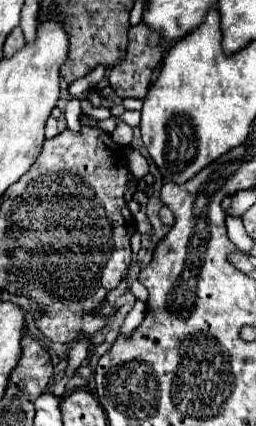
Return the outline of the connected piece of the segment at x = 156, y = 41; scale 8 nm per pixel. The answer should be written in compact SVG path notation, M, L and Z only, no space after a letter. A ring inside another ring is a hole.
M143 21L129 29L127 55L109 73L109 85L121 97L145 99L153 69L163 57L163 35L153 31Z

